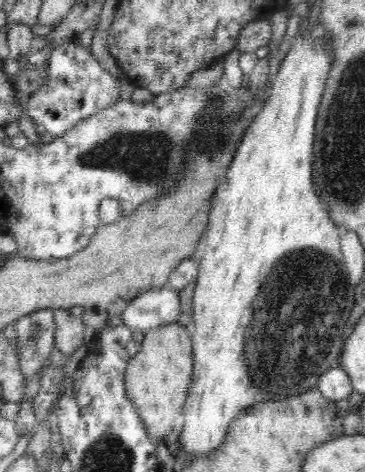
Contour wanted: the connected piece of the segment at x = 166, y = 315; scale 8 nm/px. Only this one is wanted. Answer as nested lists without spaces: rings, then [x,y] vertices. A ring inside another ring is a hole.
[[[168,285],[142,292],[129,301],[122,313],[122,324],[132,332],[144,332],[176,322],[182,304],[176,289]]]

